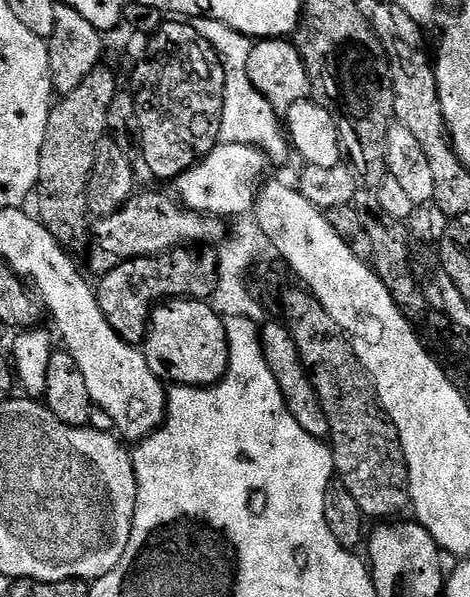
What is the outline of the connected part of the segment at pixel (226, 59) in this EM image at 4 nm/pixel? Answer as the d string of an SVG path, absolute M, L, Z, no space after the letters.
M196 17L191 20L191 25L201 37L210 41L210 45L220 56L221 65L224 66L224 108L220 122L220 143L259 147L273 164L286 162L288 151L290 155L290 143L286 138L285 124L270 105L270 101L266 101L266 97L262 97L262 93L254 89L248 76L253 40L216 19Z

